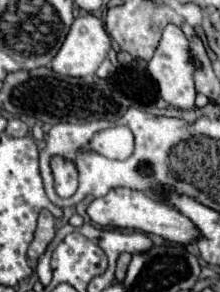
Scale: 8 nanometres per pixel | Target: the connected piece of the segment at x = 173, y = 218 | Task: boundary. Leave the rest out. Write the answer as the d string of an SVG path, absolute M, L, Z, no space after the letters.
M111 189L105 197L93 199L87 205L87 215L93 223L97 223L101 227L135 229L135 231L143 231L149 235L159 235L159 237L179 243L179 245L195 243L197 235L201 235L201 231L197 231L197 227L193 227L193 221L185 219L185 215L181 215L177 209L167 207L167 205L155 201L151 195L147 195L143 191L133 191L133 189Z

